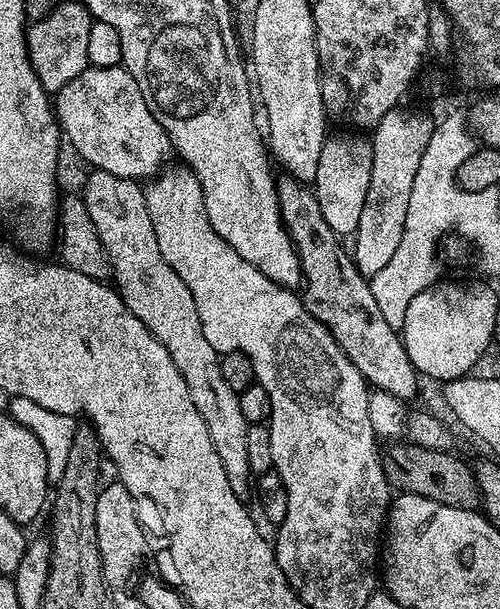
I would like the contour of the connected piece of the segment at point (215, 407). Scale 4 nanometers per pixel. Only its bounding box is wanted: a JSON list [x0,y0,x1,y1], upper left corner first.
[83,170,251,497]

